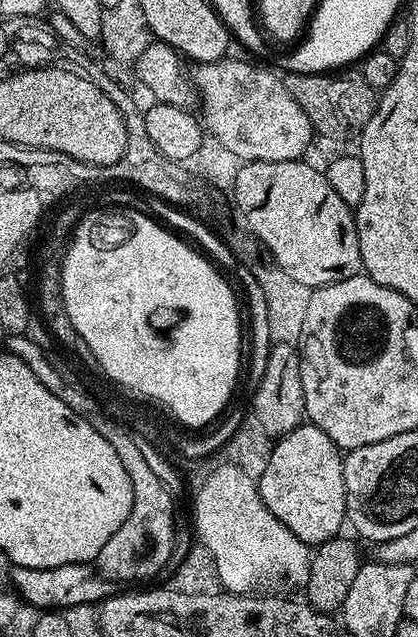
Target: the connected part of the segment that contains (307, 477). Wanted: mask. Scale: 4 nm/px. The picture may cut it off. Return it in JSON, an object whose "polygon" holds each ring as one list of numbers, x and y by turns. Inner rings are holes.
{"polygon":[[302,424,289,434,282,434,273,442,273,451,267,468,259,479,259,489,263,504,277,517,299,540,306,544,320,544,342,533,341,525,346,525,345,485,343,484,343,454,337,445,318,426]]}

